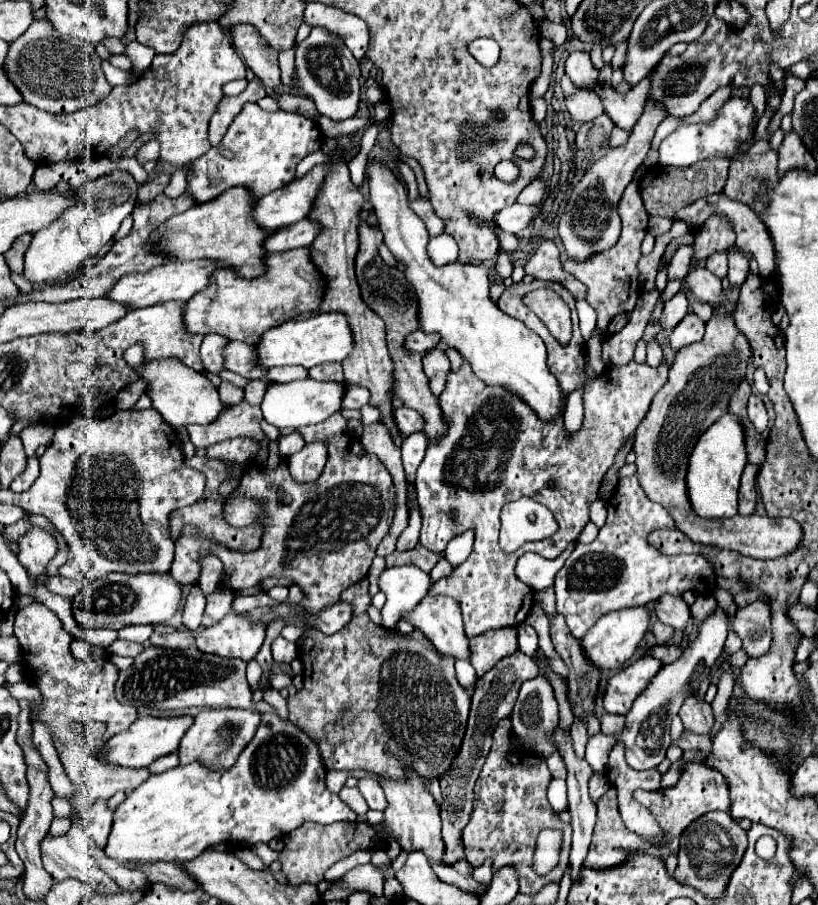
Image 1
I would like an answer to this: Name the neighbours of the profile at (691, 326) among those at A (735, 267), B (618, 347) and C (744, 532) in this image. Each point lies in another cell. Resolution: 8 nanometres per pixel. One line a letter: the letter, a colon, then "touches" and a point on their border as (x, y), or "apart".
A: apart
B: apart
C: touches (695, 341)

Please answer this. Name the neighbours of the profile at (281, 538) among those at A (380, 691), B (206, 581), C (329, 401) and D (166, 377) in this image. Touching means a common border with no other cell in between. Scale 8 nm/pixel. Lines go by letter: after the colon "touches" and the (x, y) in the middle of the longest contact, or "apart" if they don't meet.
A: touches (351, 586)
B: touches (220, 561)
C: touches (321, 421)
D: touches (207, 423)

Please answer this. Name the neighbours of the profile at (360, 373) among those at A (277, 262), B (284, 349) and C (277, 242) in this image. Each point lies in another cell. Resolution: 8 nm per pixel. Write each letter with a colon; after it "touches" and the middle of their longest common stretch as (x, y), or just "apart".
A: touches (320, 275)
B: touches (348, 325)
C: touches (317, 233)

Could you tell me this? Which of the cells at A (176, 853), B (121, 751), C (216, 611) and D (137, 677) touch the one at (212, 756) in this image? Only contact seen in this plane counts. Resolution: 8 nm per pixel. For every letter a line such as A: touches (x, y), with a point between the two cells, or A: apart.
A: touches (237, 757)
B: touches (184, 734)
C: apart
D: touches (231, 707)

